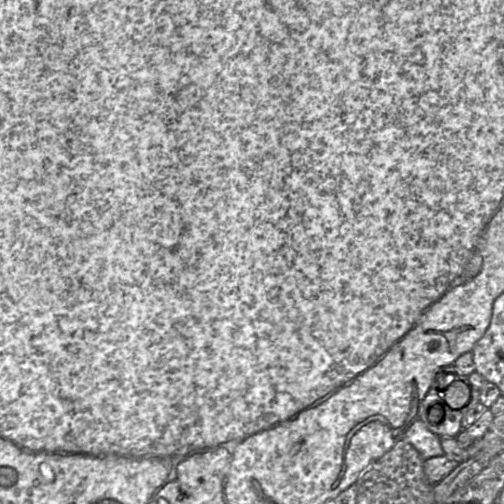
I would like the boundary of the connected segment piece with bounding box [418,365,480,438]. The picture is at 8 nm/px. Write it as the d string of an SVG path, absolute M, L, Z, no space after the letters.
M453 365L438 369L429 390L422 400L419 418L426 427L439 437L456 437L463 429L461 420L464 413L479 401L479 391L474 386L466 387L469 399L460 409L451 409L443 399L445 388L454 381L461 380L459 370Z

